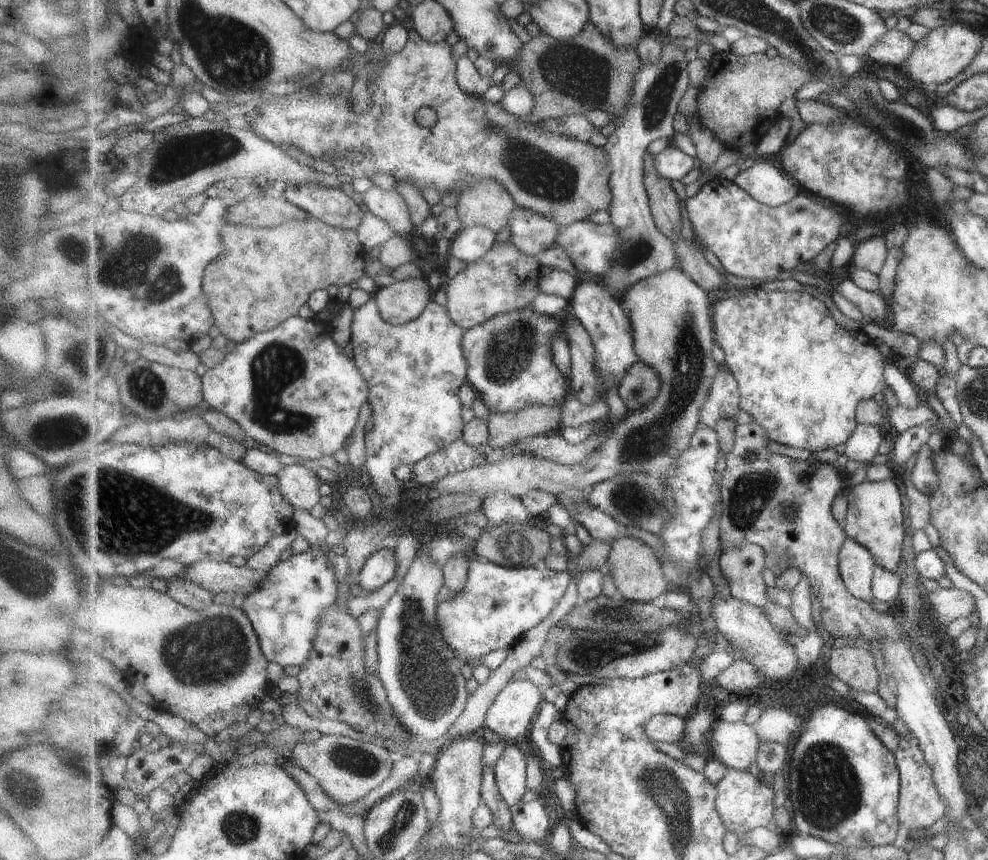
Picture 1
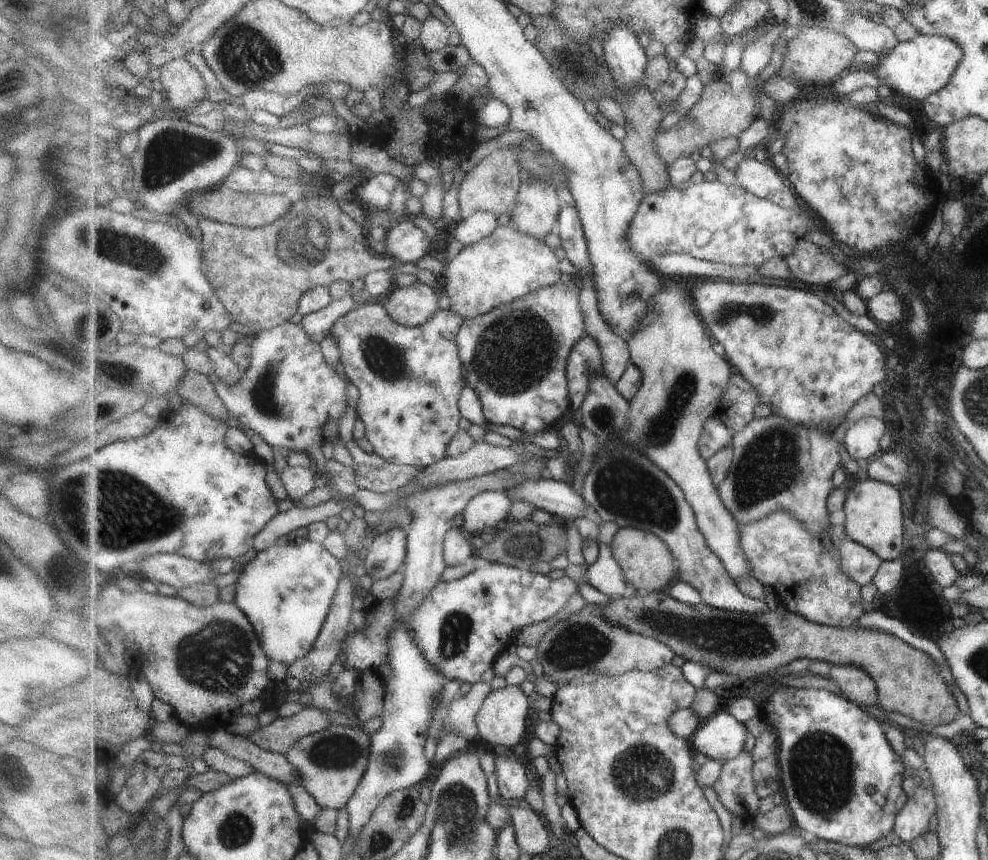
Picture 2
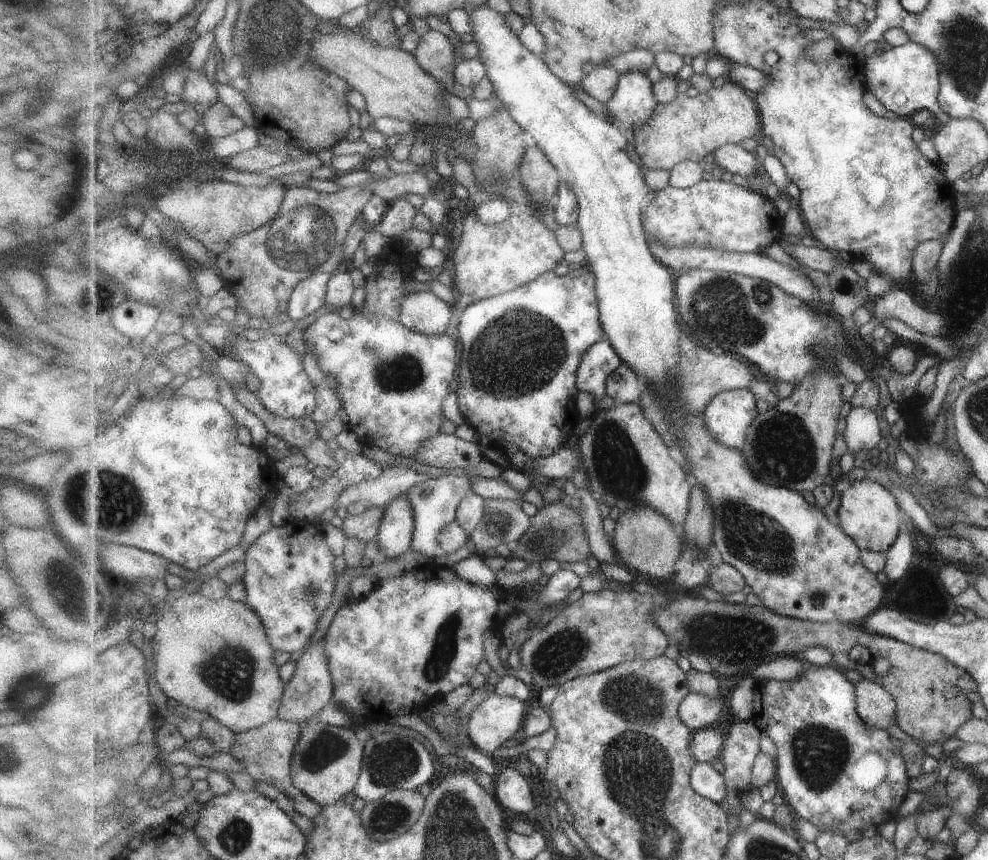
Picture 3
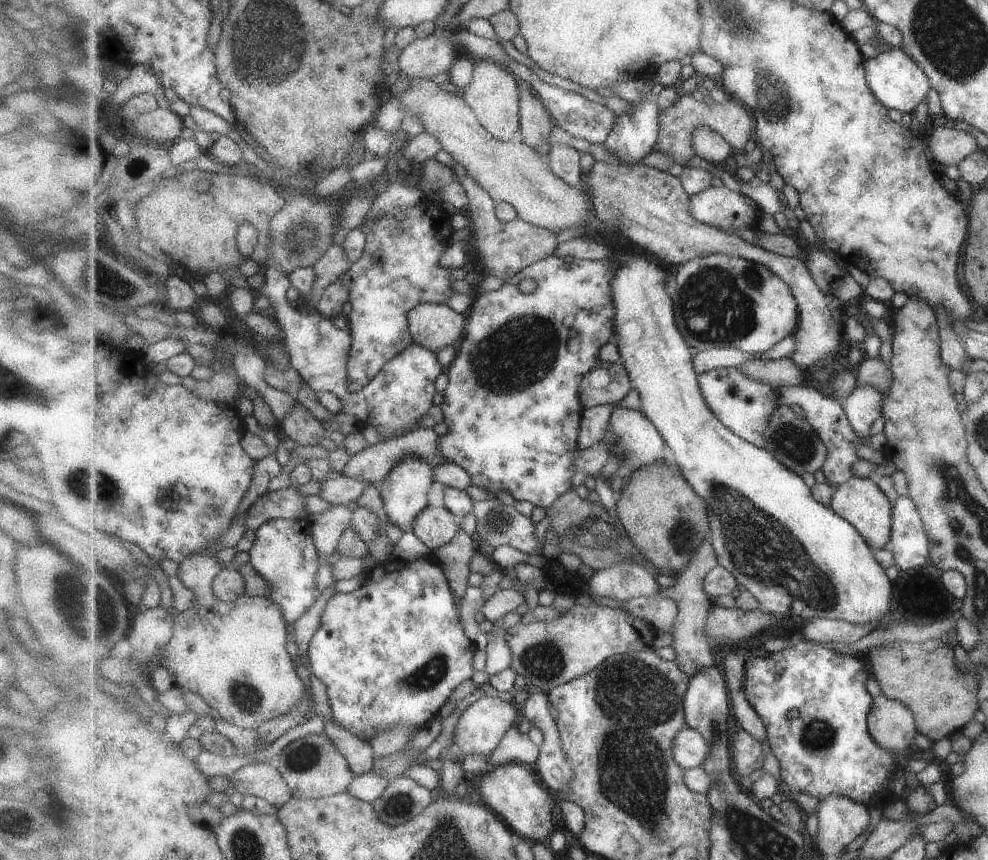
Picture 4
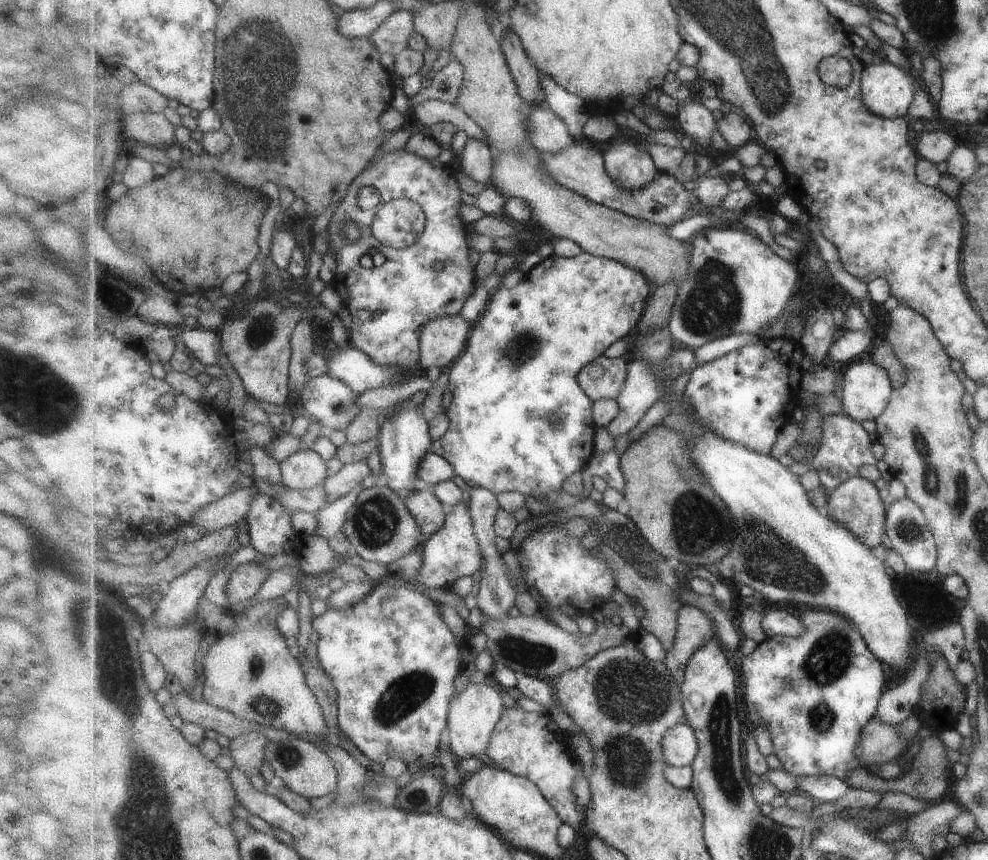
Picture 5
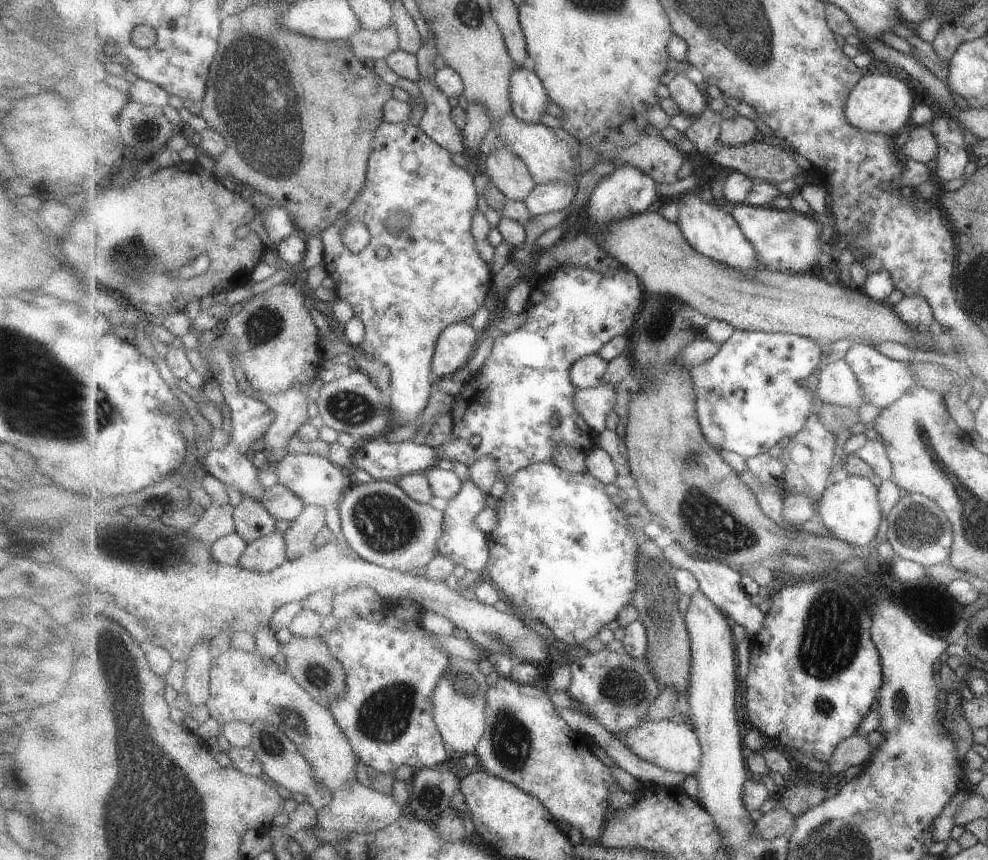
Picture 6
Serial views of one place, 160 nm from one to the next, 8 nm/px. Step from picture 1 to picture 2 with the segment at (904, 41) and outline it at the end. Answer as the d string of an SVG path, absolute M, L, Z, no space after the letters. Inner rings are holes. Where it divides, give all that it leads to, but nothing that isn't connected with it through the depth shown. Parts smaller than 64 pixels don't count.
M864 12L863 15L857 13L848 18L844 34L858 50L871 50L880 57L889 54L900 43L892 28L883 22L876 24Z

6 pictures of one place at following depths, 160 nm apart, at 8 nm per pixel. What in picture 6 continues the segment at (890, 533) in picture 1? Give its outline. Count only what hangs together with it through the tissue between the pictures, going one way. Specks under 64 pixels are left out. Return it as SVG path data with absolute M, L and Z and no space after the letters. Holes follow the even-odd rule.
M848 475L838 483L832 483L817 502L818 514L824 526L833 537L851 543L858 549L861 546L872 546L881 536L883 529L881 504L877 486L869 478Z

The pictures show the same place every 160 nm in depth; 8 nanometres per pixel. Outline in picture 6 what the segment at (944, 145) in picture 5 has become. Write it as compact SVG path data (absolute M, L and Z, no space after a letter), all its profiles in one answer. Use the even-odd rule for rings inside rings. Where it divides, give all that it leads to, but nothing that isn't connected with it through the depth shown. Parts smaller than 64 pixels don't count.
M927 124L907 129L909 141L904 144L903 156L922 163L936 160L940 152L939 140Z

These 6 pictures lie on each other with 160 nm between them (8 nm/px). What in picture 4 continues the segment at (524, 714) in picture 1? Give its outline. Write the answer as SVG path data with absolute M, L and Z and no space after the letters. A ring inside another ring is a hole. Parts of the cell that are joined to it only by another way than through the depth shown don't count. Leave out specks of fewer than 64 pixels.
M486 696L475 701L467 707L467 710L459 717L456 725L456 743L466 754L489 755L503 740L503 736L509 732L513 724L520 721L521 710L512 702L505 702L495 696Z

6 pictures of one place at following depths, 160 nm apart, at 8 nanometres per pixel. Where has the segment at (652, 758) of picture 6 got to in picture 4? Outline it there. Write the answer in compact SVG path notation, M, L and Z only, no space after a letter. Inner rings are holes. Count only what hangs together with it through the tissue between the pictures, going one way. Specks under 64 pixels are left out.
M689 726L681 730L673 747L676 761L685 770L701 767L710 750L708 740L698 730Z

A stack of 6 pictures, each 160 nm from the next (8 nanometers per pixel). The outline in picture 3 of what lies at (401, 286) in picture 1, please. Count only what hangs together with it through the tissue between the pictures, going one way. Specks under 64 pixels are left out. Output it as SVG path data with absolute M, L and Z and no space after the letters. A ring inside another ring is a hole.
M411 293L402 302L401 323L421 334L445 333L451 324L451 305L434 293Z

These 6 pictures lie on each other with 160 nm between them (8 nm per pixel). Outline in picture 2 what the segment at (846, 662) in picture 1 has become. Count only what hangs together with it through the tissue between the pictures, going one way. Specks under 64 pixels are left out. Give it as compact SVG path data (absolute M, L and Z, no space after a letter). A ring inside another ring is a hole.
M833 664L830 676L838 682L838 688L850 701L863 707L879 704L880 694L876 682L862 668Z

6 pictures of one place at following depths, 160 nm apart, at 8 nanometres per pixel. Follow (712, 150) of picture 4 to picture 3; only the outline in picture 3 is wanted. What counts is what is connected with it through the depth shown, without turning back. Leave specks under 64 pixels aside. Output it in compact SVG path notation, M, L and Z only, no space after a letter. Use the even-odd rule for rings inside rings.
M737 143L722 144L713 153L715 165L723 171L729 171L742 177L755 176L755 170L761 165L760 152L745 150Z

